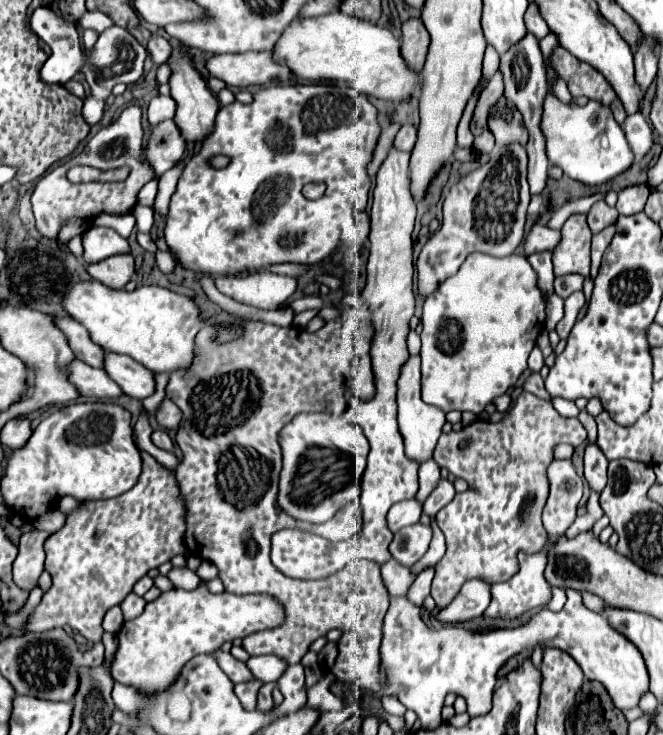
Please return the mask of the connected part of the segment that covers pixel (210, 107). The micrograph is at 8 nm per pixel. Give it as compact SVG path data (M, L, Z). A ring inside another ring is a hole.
M174 50L168 64L172 68L170 94L178 104L176 114L202 112L202 116L194 118L194 122L198 122L198 124L212 122L212 126L214 126L214 118L218 112L218 100L206 88L206 82L194 68L190 56Z

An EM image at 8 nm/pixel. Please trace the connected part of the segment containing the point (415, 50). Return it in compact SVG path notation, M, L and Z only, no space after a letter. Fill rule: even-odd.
M410 18L402 24L402 56L416 70L422 70L424 66L428 44L430 34L420 18Z

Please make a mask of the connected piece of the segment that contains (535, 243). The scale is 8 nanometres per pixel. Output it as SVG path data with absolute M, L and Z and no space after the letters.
M534 224L532 226L532 232L526 236L524 240L524 248L526 248L526 254L534 254L534 252L552 252L562 240L562 234L560 230L552 230L548 226L540 226L540 224Z

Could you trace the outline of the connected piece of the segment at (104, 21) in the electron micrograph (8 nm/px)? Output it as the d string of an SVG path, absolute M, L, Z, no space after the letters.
M86 12L78 22L80 22L80 26L84 30L92 28L96 32L102 32L102 30L106 30L106 28L112 26L112 20L106 14L102 14L102 12Z

